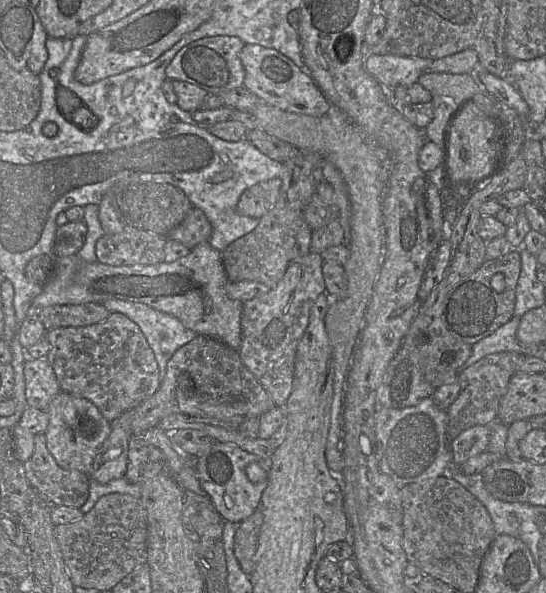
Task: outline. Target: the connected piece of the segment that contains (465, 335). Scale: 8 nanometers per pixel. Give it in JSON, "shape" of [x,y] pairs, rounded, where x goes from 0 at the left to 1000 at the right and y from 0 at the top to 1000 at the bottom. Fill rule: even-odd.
{"shape":[[[940,422],[927,432],[890,438],[874,457],[842,472],[821,494],[811,513],[810,541],[824,563],[848,578],[868,582],[932,543],[941,535],[952,459],[954,433],[949,422]],[[908,462],[921,462],[925,467],[927,486],[918,494],[899,481]]]}

